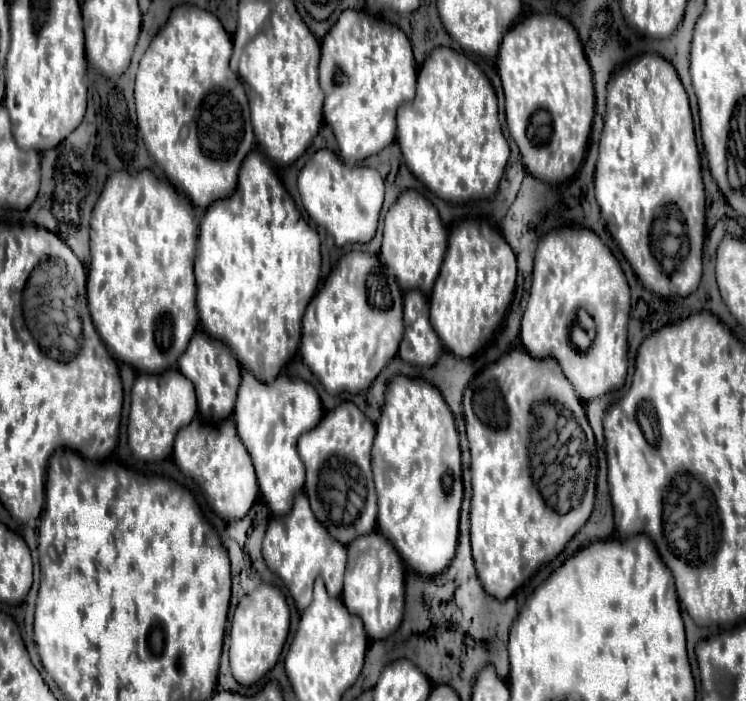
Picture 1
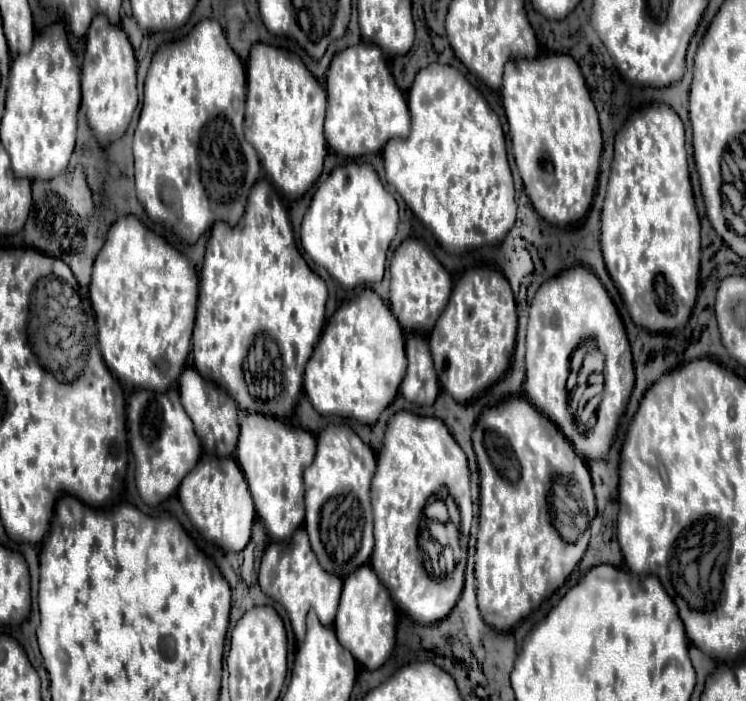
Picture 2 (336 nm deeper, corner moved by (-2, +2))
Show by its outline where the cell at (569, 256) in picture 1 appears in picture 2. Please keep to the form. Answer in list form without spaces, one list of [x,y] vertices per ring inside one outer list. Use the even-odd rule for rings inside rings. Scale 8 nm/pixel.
[[[576,263],[570,269],[556,275],[554,279],[542,283],[540,289],[536,291],[534,301],[530,305],[530,311],[528,311],[528,331],[526,331],[526,383],[524,383],[524,391],[526,391],[528,399],[536,405],[536,409],[540,409],[540,413],[544,413],[552,423],[560,425],[560,431],[572,441],[574,449],[582,457],[602,459],[602,457],[606,457],[606,453],[610,449],[610,443],[616,435],[620,417],[626,411],[632,389],[634,389],[634,365],[632,365],[632,351],[630,351],[630,343],[628,343],[628,337],[626,337],[626,329],[624,329],[624,323],[618,315],[616,305],[612,303],[606,287],[598,279],[598,275],[592,269],[588,269],[586,265]],[[586,337],[596,337],[598,347],[600,347],[602,355],[606,357],[606,361],[604,361],[602,405],[598,407],[598,413],[596,413],[598,421],[592,429],[582,431],[582,429],[578,429],[572,413],[568,411],[566,379],[568,379],[568,369],[570,369],[570,355],[578,347],[578,343]]]

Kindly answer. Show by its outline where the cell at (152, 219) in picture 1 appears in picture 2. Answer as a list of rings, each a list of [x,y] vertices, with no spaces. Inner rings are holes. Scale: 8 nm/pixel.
[[[126,215],[112,223],[106,241],[94,261],[90,283],[90,302],[98,323],[98,347],[100,353],[118,381],[126,381],[134,387],[166,391],[178,381],[184,369],[192,343],[192,325],[198,299],[198,275],[172,243],[148,229],[138,217]],[[166,359],[170,369],[166,375],[158,371],[158,361]]]

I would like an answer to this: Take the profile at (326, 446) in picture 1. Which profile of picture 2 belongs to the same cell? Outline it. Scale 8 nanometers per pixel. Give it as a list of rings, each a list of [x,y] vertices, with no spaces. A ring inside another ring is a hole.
[[[328,425],[316,437],[318,451],[314,461],[304,469],[306,485],[306,521],[312,551],[320,565],[338,577],[366,565],[372,555],[372,505],[368,499],[370,481],[376,467],[372,449],[354,433],[350,425]]]

